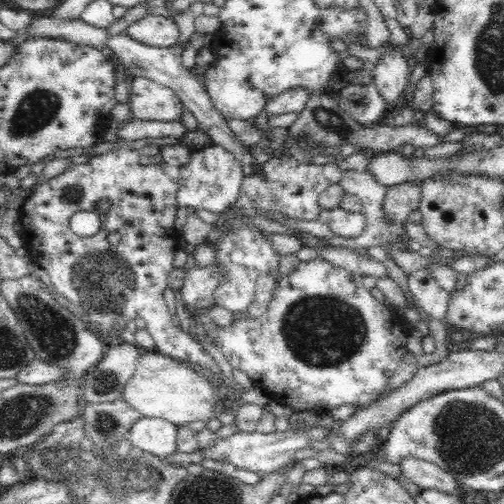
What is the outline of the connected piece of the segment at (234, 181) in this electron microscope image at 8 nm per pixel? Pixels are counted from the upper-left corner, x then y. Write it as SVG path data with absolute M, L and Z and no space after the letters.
M218 146L192 148L188 162L179 166L180 186L176 192L174 206L185 206L191 211L199 208L219 213L235 203L240 192L241 182L245 177L242 163L236 159L234 152Z

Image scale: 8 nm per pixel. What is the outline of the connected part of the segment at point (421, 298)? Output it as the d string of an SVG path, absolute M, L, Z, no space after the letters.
M430 267L420 268L409 275L408 288L416 296L424 317L444 321L448 315L450 294L446 292L430 273Z

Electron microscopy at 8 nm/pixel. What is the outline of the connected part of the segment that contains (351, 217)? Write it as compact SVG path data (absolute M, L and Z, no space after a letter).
M342 207L321 208L317 220L322 224L326 224L333 234L344 238L360 236L360 233L367 225L367 218L364 212L351 213Z

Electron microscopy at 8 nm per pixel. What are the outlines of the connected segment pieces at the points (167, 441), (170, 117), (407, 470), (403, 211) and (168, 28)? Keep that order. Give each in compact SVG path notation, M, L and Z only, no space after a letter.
M141 415L129 430L128 440L152 455L172 455L177 450L177 425L160 418Z
M133 77L129 81L128 104L134 118L160 122L174 122L181 118L184 105L174 90L149 78Z
M408 456L406 460L402 458L397 464L402 476L417 484L421 489L450 492L462 498L463 486L451 474L436 466L436 464L414 456Z
M408 182L393 184L385 188L382 214L390 224L404 224L412 210L418 208L421 187Z
M150 13L127 26L124 33L146 46L166 48L176 42L178 27L172 17L168 19Z

